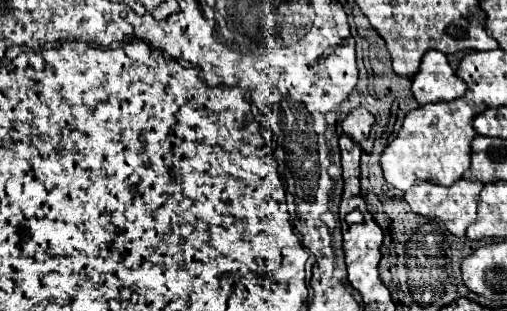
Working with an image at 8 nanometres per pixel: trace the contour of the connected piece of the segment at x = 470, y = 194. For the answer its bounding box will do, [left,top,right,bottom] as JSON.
[405,179,483,237]

